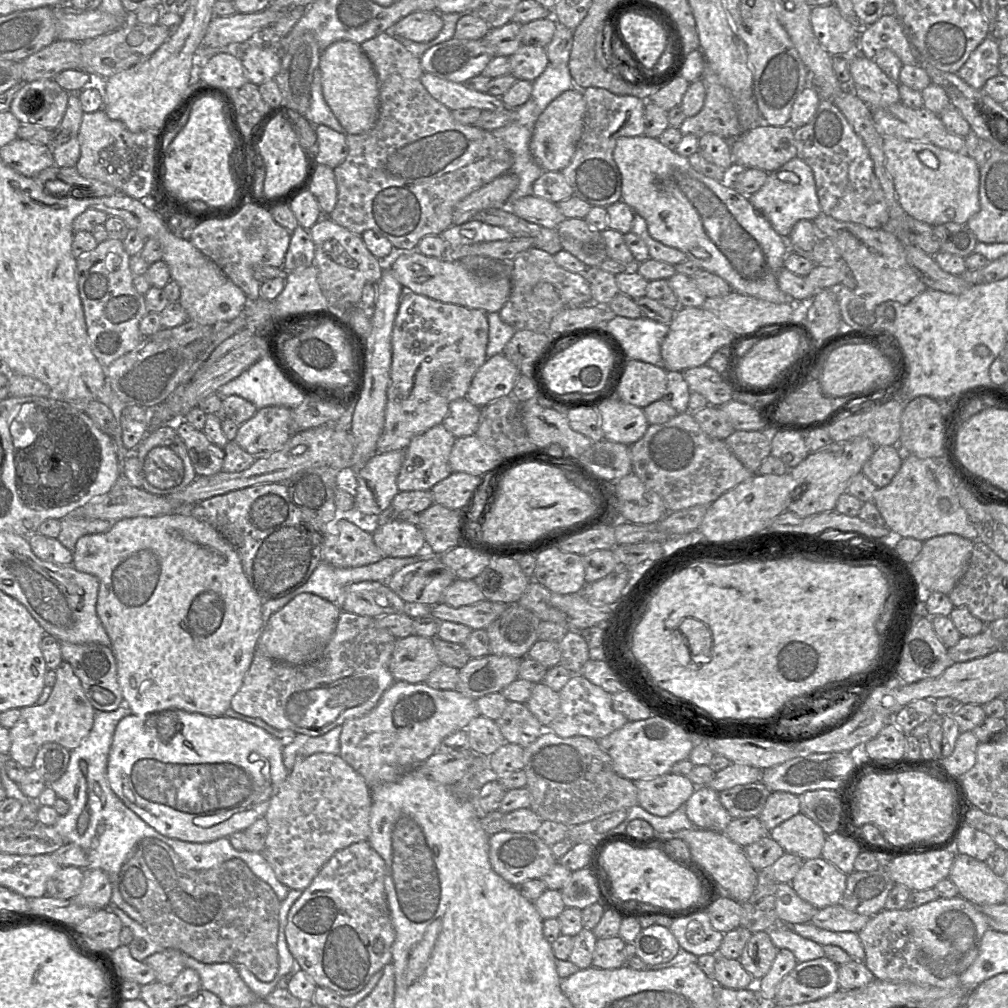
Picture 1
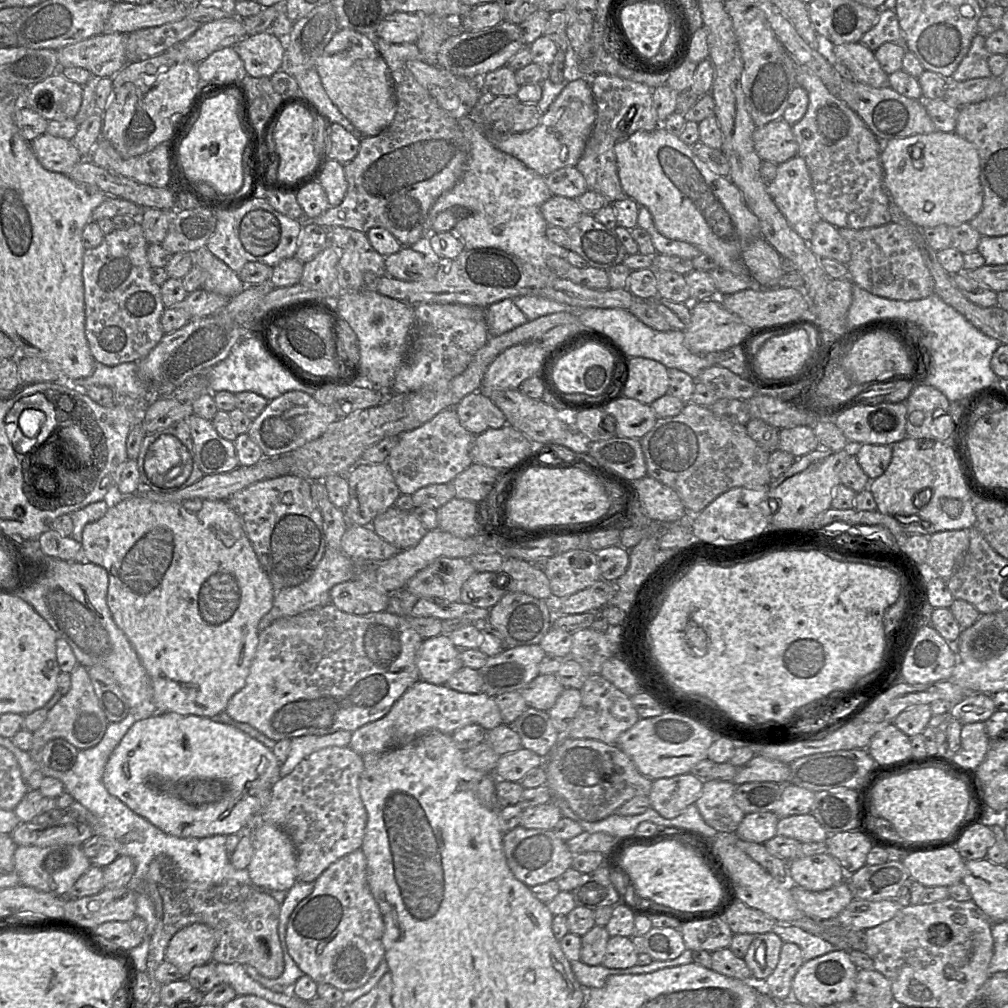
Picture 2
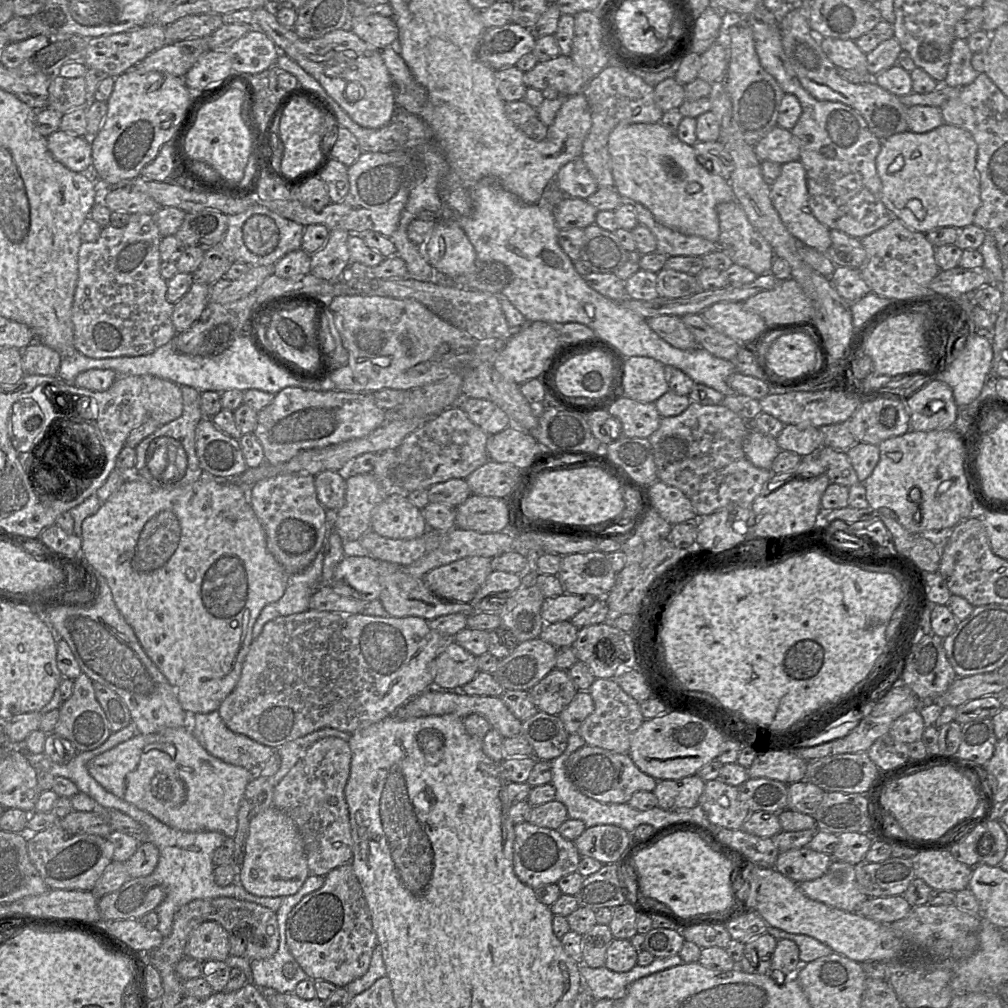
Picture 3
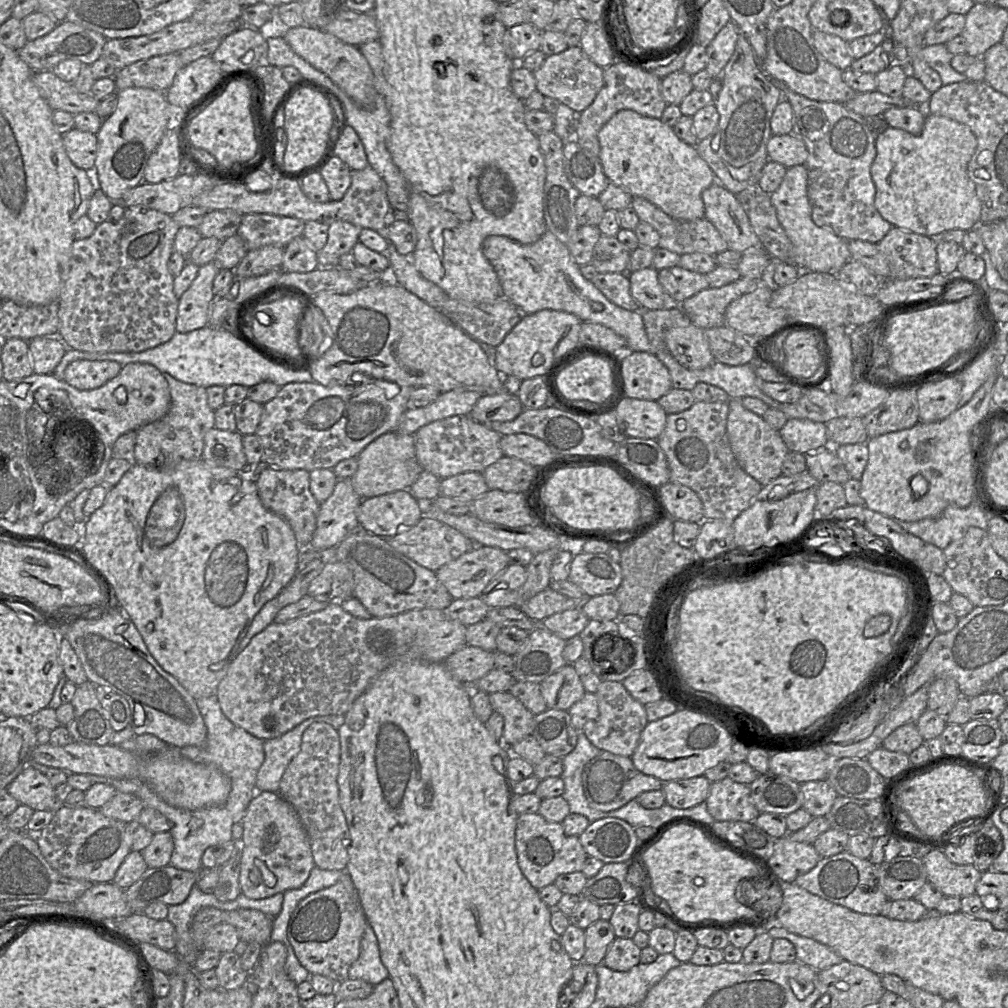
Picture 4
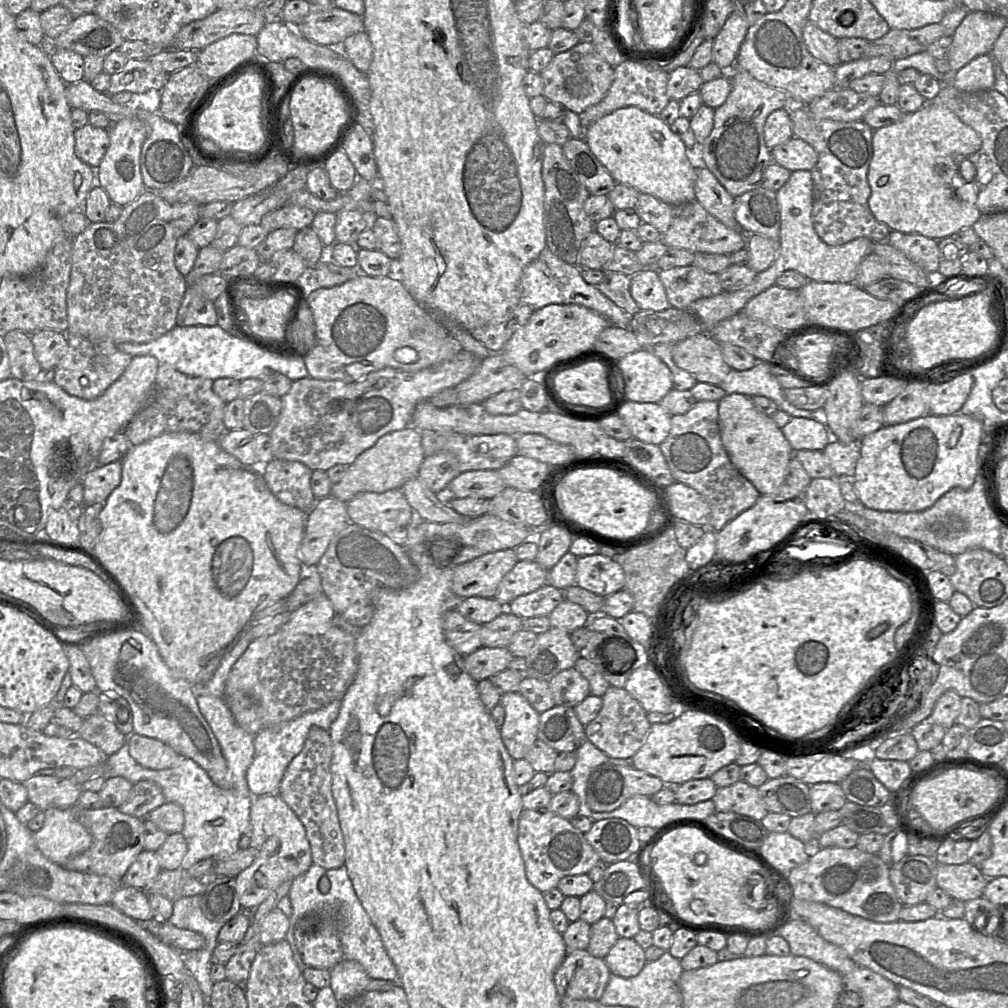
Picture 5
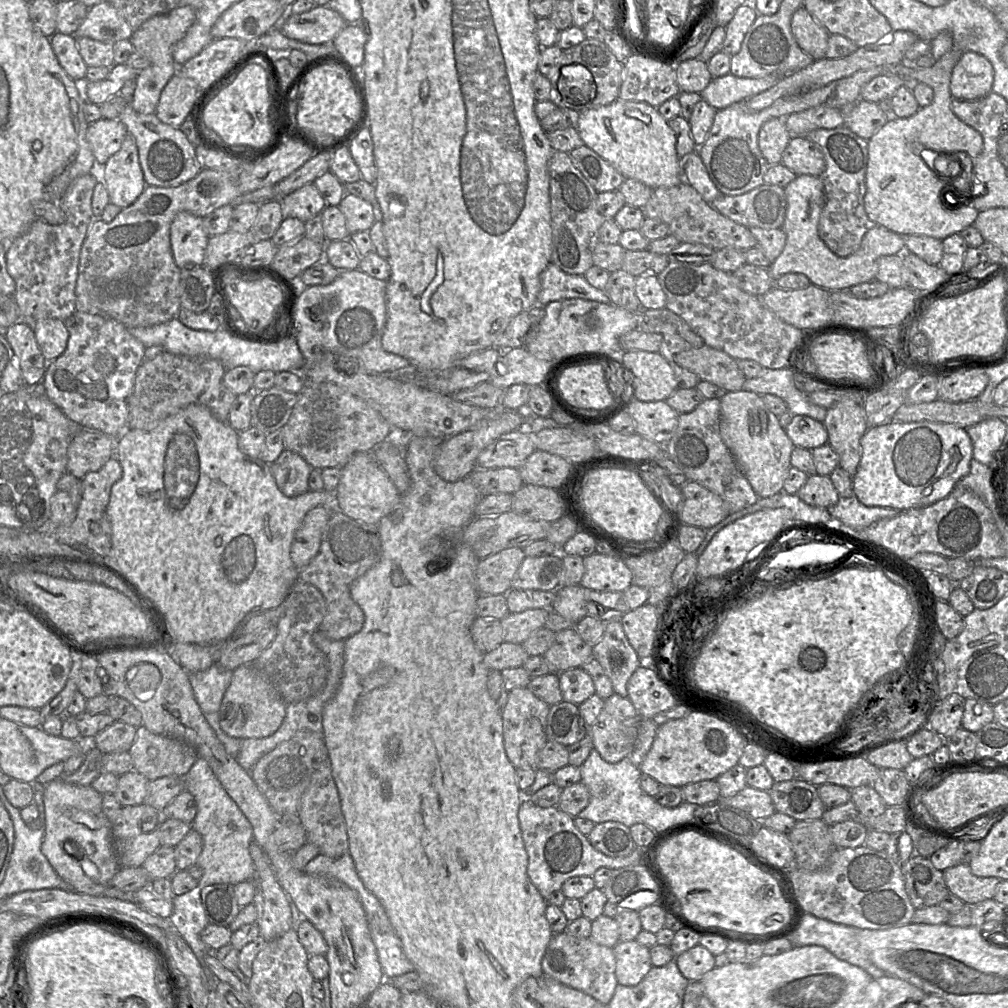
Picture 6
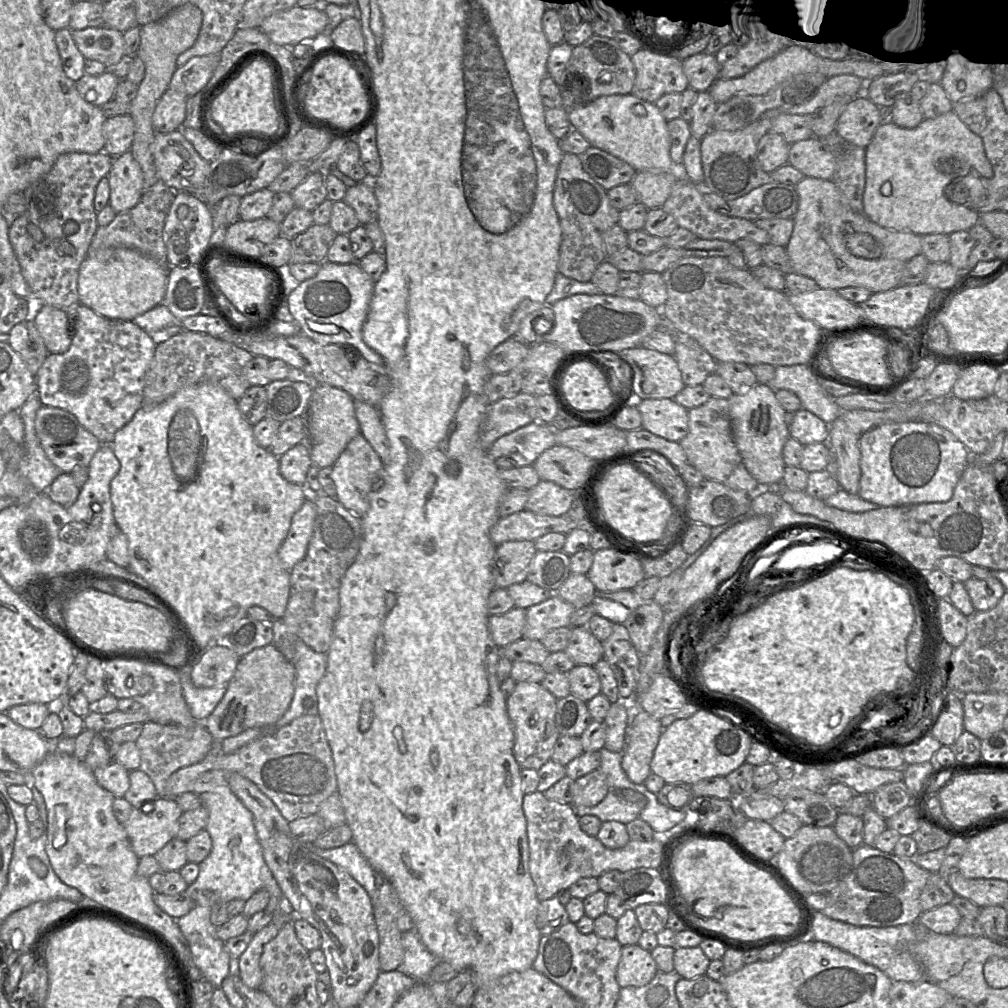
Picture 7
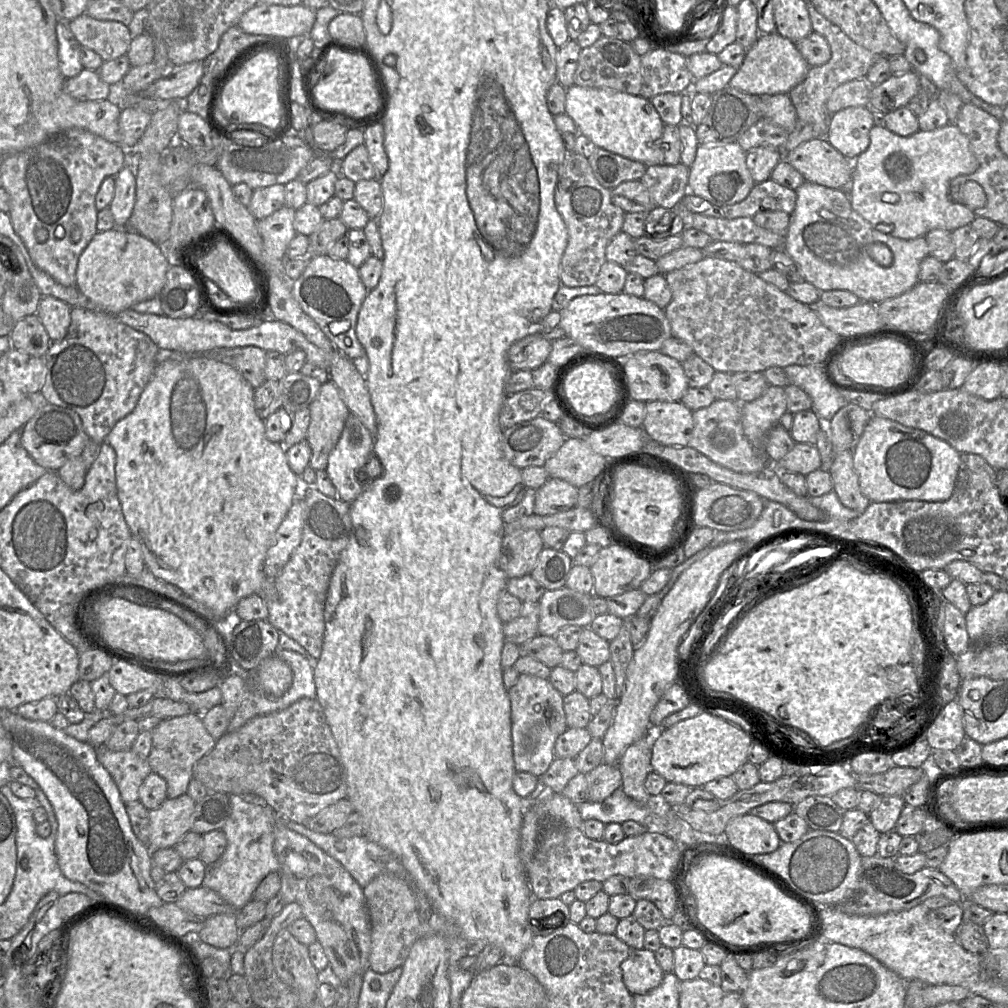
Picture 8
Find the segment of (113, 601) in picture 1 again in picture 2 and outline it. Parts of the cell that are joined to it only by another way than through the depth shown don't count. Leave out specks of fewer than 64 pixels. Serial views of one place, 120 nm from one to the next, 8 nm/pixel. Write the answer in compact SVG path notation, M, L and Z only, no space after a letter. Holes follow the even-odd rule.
M140 494L125 496L120 501L110 501L110 506L103 517L85 525L81 545L81 560L96 564L108 573L107 605L114 622L134 647L149 675L153 689L153 701L158 711L208 718L225 711L231 697L246 683L258 644L258 624L272 608L276 593L257 559L240 517L227 501L193 499L179 504L154 502Z

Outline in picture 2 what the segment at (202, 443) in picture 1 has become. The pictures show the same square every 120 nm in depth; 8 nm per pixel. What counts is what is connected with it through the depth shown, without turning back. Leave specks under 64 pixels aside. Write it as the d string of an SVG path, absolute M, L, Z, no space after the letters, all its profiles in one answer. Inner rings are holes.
M195 415L183 421L190 430L195 462L204 475L223 474L239 467L234 443L222 438L211 421Z

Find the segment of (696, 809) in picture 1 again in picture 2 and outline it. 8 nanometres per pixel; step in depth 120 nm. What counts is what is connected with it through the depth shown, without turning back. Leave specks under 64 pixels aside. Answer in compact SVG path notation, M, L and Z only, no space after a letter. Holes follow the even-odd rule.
M704 780L695 804L704 821L718 832L735 832L745 816L734 801L733 781Z

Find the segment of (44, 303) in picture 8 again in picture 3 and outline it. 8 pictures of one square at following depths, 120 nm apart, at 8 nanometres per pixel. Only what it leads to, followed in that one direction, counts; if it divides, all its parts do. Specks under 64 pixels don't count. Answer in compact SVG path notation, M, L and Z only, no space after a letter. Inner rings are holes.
M38 341L21 351L24 375L57 376L62 361L58 352Z

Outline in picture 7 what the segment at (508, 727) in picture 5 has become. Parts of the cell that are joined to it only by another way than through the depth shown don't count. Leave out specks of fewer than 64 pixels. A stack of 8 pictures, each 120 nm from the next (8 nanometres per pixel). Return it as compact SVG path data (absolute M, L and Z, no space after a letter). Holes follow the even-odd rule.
M518 682L507 699L507 712L513 725L513 755L521 769L538 771L547 763L560 737L556 725L557 698L540 683Z

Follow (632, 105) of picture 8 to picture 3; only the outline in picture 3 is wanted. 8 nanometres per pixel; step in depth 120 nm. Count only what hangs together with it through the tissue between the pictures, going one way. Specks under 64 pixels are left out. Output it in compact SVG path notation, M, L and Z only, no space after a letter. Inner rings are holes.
M660 122L632 123L618 124L613 128L608 138L608 152L611 159L611 173L614 179L614 189L619 193L624 201L630 201L644 205L653 214L656 221L672 230L685 235L699 236L718 244L720 228L716 208L721 203L734 201L735 195L729 181L719 175L711 173L697 161L696 152L693 146L679 140L676 133L668 130Z

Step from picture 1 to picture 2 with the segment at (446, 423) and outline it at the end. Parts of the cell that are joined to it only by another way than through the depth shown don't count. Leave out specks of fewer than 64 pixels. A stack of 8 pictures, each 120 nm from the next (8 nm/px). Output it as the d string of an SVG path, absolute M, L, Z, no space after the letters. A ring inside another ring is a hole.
M479 391L465 396L453 409L462 427L473 435L507 424L502 411Z

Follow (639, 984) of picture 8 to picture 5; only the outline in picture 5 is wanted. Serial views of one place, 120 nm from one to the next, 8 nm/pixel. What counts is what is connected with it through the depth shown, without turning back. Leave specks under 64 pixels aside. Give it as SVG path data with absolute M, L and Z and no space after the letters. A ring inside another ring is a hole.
M619 937L603 959L611 974L623 978L638 975L647 963L645 950L634 938Z

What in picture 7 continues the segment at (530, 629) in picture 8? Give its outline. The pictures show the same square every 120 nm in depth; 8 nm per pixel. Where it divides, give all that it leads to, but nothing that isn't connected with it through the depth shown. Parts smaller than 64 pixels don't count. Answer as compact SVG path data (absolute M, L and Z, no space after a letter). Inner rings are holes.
M514 607L504 614L489 615L488 618L491 638L498 647L522 638L525 624L526 609L520 607Z

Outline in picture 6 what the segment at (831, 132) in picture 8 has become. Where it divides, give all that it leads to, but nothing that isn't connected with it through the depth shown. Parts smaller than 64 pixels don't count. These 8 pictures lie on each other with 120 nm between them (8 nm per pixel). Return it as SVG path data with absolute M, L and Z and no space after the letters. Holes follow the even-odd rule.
M860 99L847 111L844 125L868 141L887 121L878 103Z

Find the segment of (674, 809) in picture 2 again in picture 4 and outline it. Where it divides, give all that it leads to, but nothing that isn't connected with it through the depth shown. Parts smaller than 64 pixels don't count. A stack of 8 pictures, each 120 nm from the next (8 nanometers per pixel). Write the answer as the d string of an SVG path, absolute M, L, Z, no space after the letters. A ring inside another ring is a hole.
M699 775L663 782L662 791L668 805L686 809L706 801L710 784L711 782L704 775Z

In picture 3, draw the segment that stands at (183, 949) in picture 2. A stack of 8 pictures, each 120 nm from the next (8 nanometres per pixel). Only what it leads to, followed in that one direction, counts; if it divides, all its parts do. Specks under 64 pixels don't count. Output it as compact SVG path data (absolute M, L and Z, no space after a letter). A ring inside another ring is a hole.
M215 921L203 922L195 928L184 949L184 957L201 961L225 961L229 956L228 934Z

